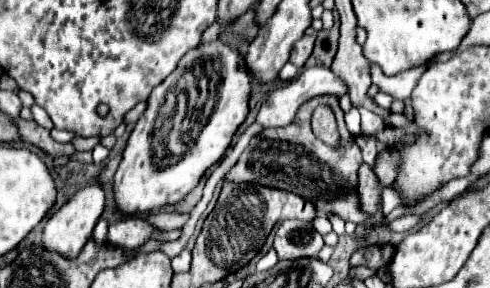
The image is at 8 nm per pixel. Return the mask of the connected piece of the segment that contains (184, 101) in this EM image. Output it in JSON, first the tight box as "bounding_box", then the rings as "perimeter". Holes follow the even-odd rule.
{"bounding_box":[112,41,250,215],"perimeter":[[[220,41],[198,45],[194,49],[194,55],[190,59],[186,57],[180,63],[180,67],[172,75],[168,75],[148,97],[148,109],[138,119],[124,149],[122,163],[112,181],[114,203],[118,211],[122,211],[124,215],[136,215],[136,213],[142,215],[182,201],[198,185],[206,169],[218,163],[218,159],[228,149],[232,135],[248,115],[248,99],[250,99],[250,75],[246,71],[244,59],[234,49],[230,49]],[[172,113],[174,113],[174,127],[166,129],[164,127],[166,117]]]}

